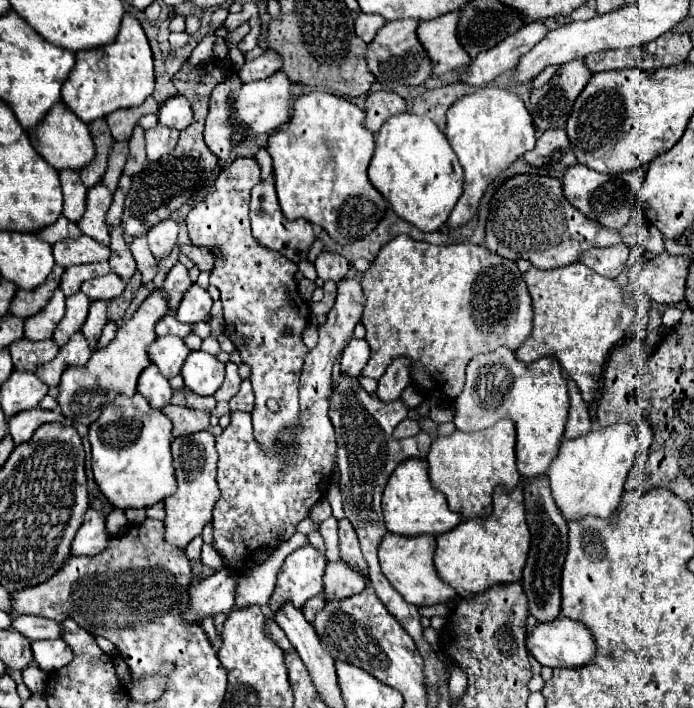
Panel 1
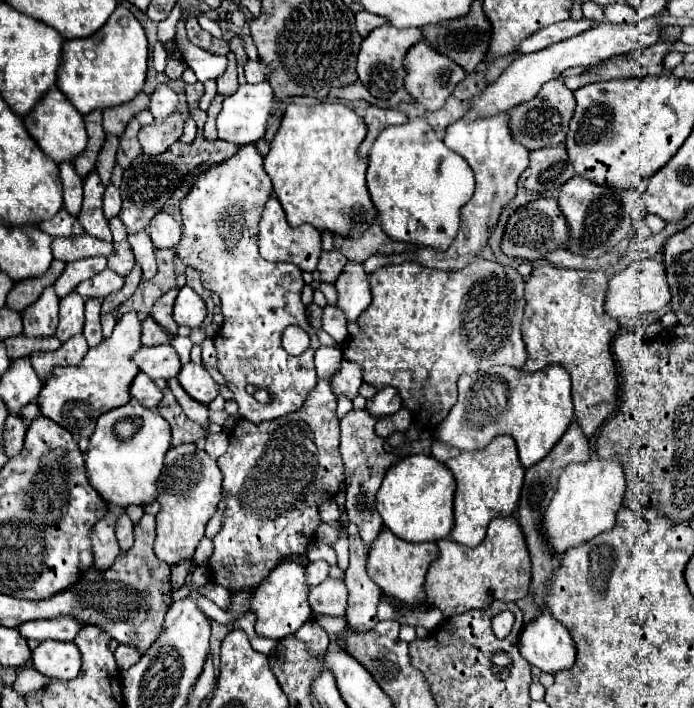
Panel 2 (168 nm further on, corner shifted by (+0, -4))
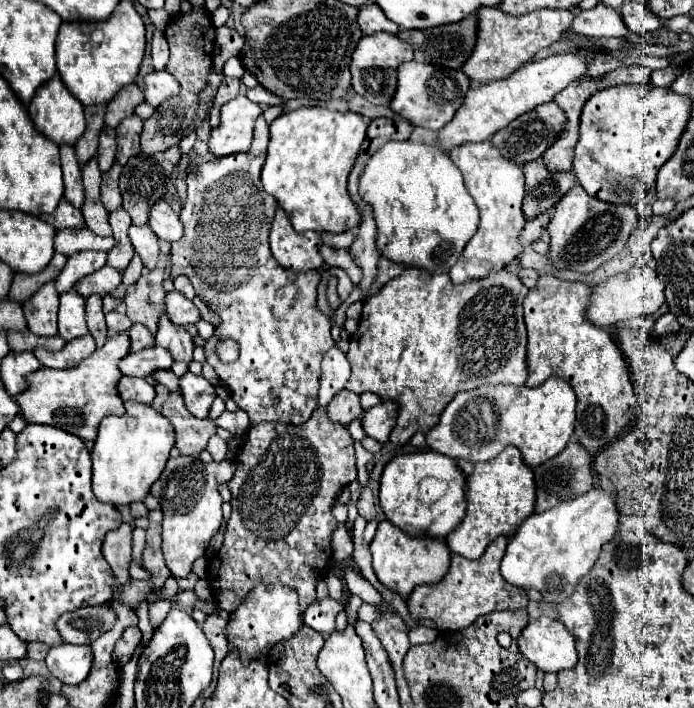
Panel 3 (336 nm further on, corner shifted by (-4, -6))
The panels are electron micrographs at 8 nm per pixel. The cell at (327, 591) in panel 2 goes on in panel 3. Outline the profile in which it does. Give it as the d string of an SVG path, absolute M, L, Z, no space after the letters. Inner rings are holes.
M324 598L324 600L314 600L308 610L304 612L304 624L314 628L316 632L330 634L336 624L336 614L344 608L340 600Z

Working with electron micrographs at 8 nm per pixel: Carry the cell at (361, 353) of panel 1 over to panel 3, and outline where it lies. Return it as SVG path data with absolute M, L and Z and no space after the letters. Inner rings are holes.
M340 390L328 404L328 416L332 422L338 422L342 426L348 426L352 420L362 416L360 398L350 390Z

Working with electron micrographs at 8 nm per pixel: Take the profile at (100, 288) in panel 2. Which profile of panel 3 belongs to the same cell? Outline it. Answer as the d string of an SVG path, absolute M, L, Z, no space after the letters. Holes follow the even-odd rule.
M104 266L96 272L92 272L90 276L80 278L80 282L76 282L76 292L82 294L84 298L92 296L92 294L108 294L110 290L114 290L116 286L120 286L122 282L122 272L118 272L112 266Z

